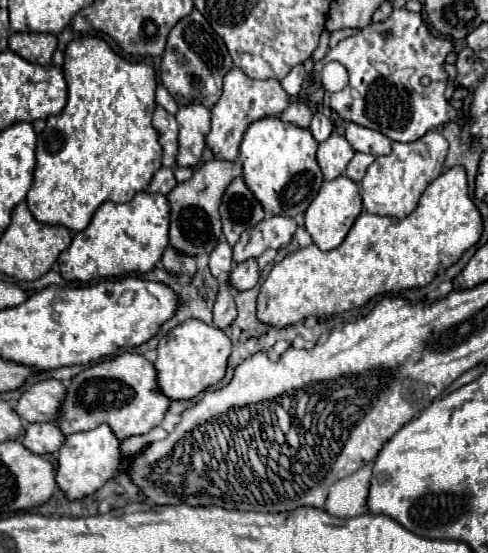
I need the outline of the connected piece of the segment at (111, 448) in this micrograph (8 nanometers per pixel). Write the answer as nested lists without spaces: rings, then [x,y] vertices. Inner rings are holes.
[[[98,425],[96,429],[82,431],[82,433],[72,433],[64,441],[64,445],[58,451],[60,455],[58,455],[56,483],[68,501],[76,501],[76,499],[84,499],[84,497],[92,495],[108,479],[114,477],[116,467],[122,459],[118,445],[120,445],[120,441],[112,435],[112,429],[108,425]]]

